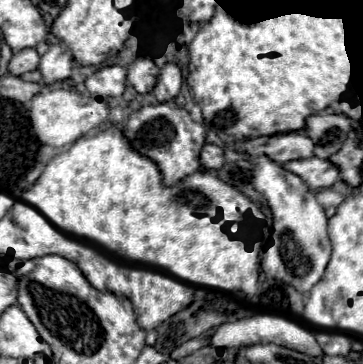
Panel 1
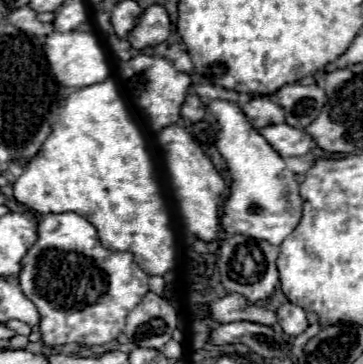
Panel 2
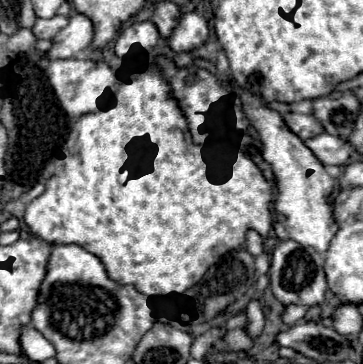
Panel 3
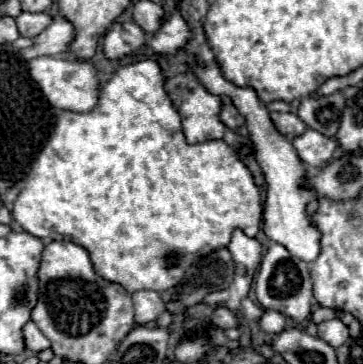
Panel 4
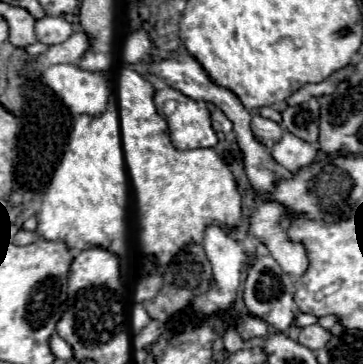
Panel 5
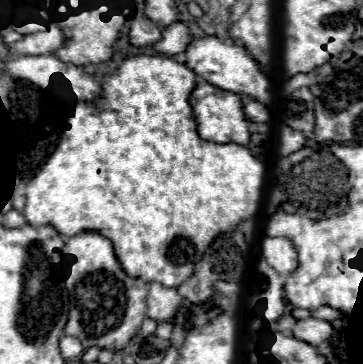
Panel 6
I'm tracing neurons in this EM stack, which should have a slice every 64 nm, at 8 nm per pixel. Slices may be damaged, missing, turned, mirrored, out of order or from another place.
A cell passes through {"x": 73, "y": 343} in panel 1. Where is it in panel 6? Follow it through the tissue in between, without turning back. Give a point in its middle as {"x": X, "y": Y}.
{"x": 105, "y": 310}

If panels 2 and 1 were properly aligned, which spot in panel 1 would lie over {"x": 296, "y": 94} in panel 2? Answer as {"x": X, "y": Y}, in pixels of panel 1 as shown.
{"x": 317, "y": 124}

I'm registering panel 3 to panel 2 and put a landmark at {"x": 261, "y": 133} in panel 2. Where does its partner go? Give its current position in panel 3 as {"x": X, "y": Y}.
{"x": 305, "y": 145}

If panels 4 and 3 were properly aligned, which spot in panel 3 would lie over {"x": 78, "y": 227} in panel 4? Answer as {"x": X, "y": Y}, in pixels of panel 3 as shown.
{"x": 91, "y": 233}

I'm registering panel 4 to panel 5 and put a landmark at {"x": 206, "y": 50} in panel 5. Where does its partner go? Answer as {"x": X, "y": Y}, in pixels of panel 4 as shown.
{"x": 229, "y": 43}

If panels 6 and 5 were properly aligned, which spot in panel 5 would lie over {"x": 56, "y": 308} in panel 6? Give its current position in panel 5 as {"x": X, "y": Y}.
{"x": 60, "y": 309}

